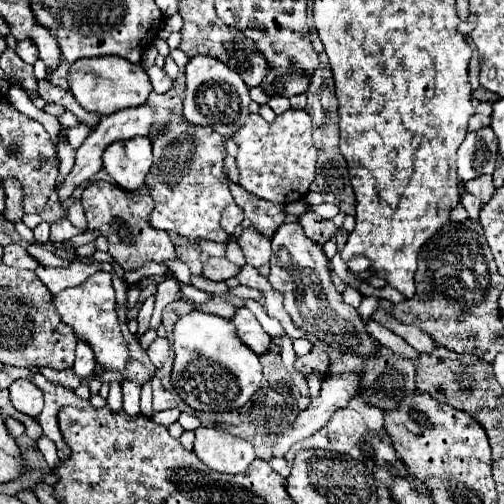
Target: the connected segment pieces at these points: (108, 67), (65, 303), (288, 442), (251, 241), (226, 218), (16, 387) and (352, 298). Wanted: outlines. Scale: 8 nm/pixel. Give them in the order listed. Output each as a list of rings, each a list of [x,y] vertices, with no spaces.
[[[101,56],[101,58],[81,58],[69,66],[69,92],[77,102],[89,110],[103,116],[113,114],[123,108],[135,108],[147,102],[151,94],[151,82],[141,64],[131,64],[121,56]]]
[[[107,272],[91,274],[83,284],[55,294],[53,302],[63,322],[75,330],[77,338],[85,340],[93,348],[97,362],[103,364],[105,370],[117,372],[125,366],[125,362],[129,360],[129,348],[119,330],[119,322],[115,314],[115,290],[111,284],[111,276]]]
[[[347,372],[347,374],[335,374],[327,376],[321,382],[321,392],[317,398],[311,398],[311,404],[307,410],[301,410],[295,418],[295,422],[289,426],[287,432],[279,434],[273,456],[283,458],[285,452],[299,440],[309,438],[317,430],[321,430],[327,420],[333,416],[335,410],[345,408],[351,398],[357,396],[361,386],[361,372]]]
[[[253,228],[243,230],[243,234],[239,238],[239,246],[241,246],[243,254],[245,254],[247,264],[259,268],[261,264],[269,262],[271,242],[269,242],[269,238],[265,238],[263,234],[259,234],[257,230],[253,230]]]
[[[229,204],[225,210],[223,210],[223,218],[221,218],[221,228],[227,232],[227,234],[233,234],[237,224],[243,222],[243,210],[235,204]]]
[[[31,380],[13,382],[9,392],[11,392],[11,402],[19,412],[27,416],[37,416],[43,410],[43,392]]]
[[[347,286],[345,291],[342,294],[343,300],[346,304],[358,308],[361,304],[363,296],[359,293],[357,289],[354,289],[350,286]]]

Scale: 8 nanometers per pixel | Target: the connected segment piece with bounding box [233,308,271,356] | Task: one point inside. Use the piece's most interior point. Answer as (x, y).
(249, 330)

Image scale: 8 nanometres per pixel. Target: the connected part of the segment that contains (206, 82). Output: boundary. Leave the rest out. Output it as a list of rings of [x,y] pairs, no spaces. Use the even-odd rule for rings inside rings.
[[[193,56],[185,68],[187,74],[187,90],[183,100],[183,114],[191,124],[211,126],[223,136],[233,136],[249,116],[249,88],[241,80],[241,76],[211,56]]]

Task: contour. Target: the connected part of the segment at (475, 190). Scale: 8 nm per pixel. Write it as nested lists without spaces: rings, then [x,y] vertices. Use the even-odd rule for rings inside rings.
[[[481,176],[481,178],[475,178],[471,182],[465,184],[465,190],[473,196],[477,196],[483,204],[489,202],[489,198],[493,196],[493,178],[491,176]]]

